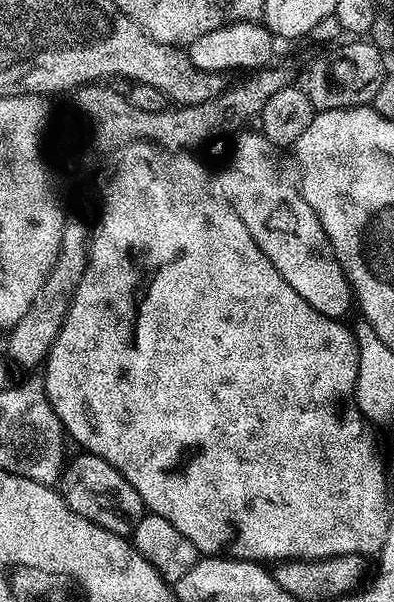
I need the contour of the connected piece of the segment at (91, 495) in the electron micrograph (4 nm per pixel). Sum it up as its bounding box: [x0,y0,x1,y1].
[59,454,147,537]

